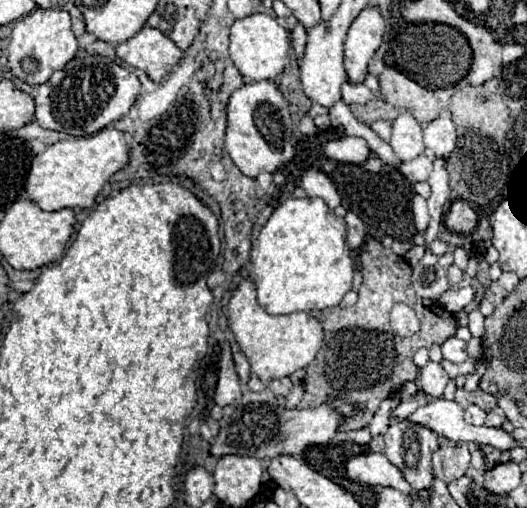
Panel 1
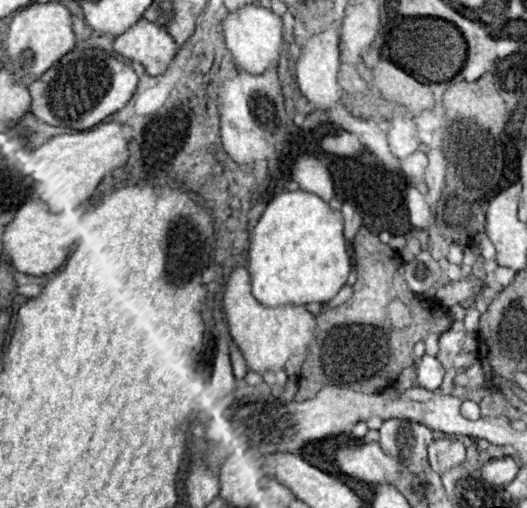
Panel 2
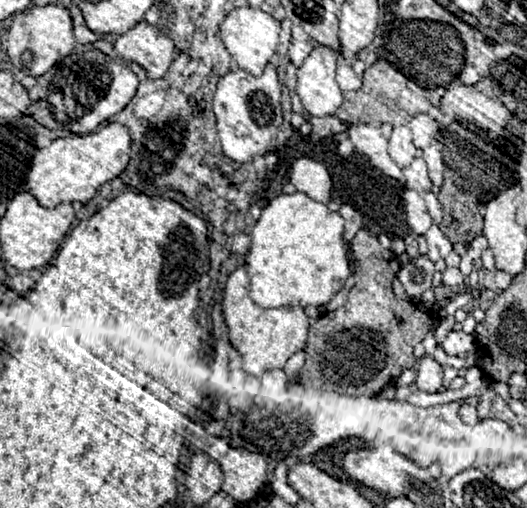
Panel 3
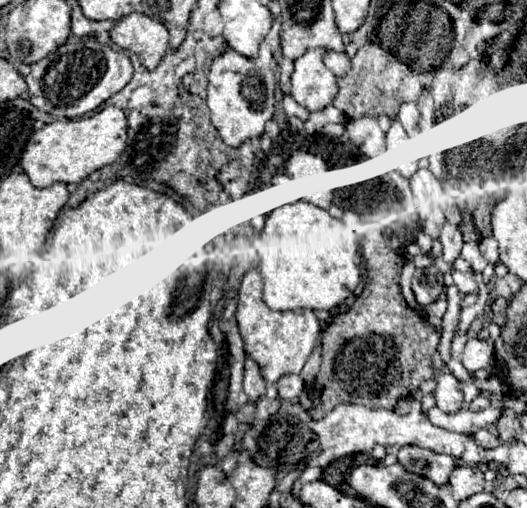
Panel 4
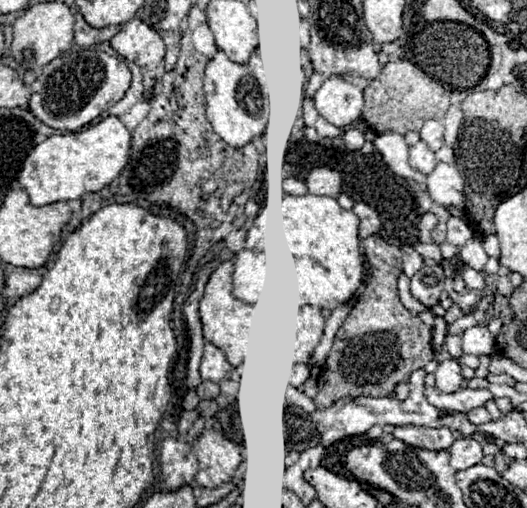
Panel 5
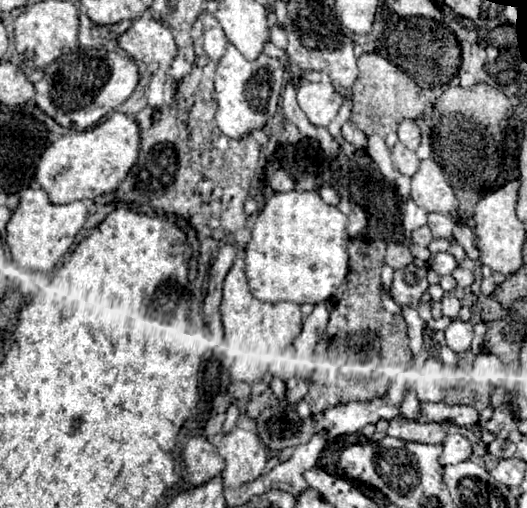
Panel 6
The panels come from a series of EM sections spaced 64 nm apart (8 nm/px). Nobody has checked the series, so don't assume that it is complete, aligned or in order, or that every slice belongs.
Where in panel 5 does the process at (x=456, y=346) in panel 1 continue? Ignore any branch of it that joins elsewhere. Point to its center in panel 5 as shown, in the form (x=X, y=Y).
(x=478, y=341)

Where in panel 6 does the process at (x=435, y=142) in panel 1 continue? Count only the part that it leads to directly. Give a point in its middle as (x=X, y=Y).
(x=409, y=133)

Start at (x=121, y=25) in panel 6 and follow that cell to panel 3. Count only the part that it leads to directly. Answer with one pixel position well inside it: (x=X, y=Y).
(x=84, y=35)

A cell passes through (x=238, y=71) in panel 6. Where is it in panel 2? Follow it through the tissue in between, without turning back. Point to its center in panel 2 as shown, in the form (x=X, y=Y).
(x=253, y=116)

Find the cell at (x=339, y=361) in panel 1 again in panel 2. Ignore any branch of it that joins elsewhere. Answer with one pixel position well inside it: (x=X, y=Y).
(x=357, y=347)

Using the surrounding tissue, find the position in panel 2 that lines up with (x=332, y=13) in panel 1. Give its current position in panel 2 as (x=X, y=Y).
(x=328, y=8)

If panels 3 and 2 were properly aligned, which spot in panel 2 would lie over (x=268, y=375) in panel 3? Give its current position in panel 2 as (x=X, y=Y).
(x=270, y=370)

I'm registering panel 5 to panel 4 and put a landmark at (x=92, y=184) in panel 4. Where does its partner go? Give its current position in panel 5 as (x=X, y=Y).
(x=90, y=201)

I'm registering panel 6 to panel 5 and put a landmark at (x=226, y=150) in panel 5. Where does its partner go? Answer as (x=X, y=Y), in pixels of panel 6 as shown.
(x=227, y=150)

